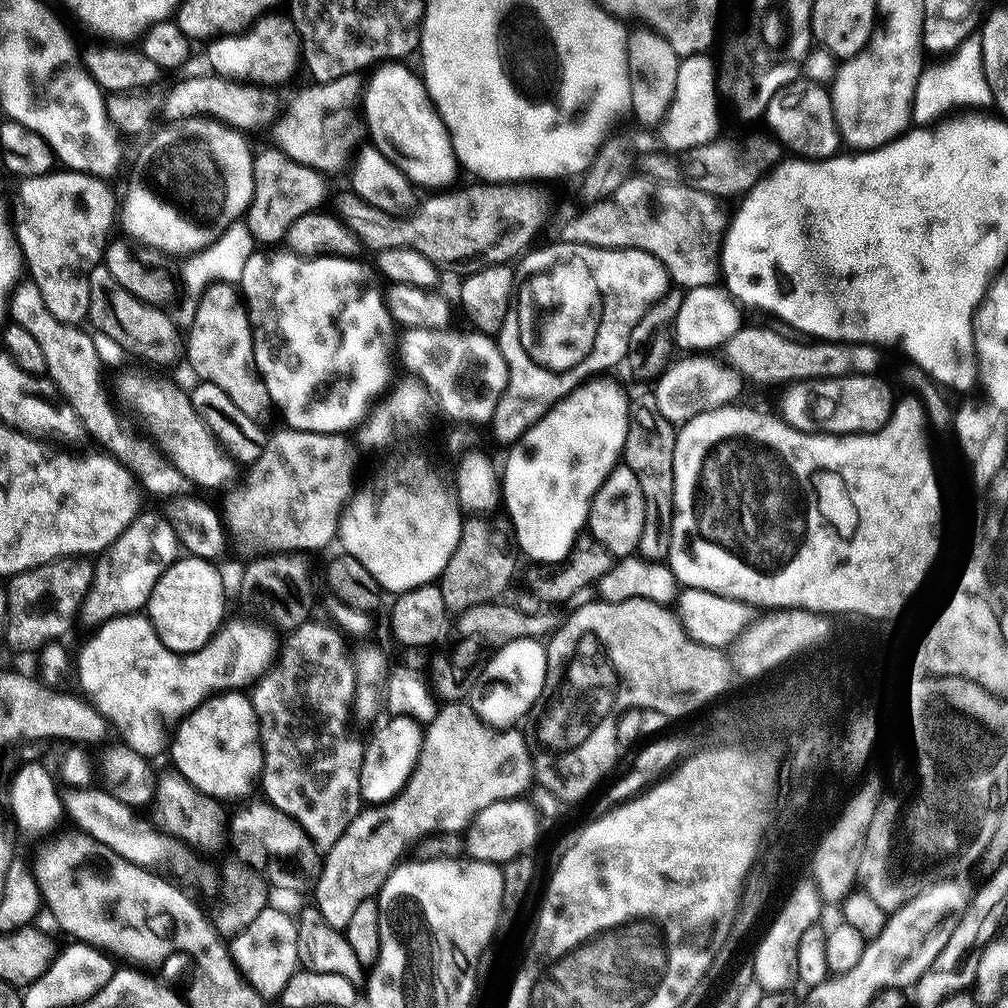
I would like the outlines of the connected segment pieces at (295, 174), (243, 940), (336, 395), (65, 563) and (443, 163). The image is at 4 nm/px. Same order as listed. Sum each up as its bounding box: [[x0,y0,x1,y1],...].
[[246,146,325,245],[230,906,301,998],[238,250,390,434],[2,558,94,650],[362,63,458,190]]

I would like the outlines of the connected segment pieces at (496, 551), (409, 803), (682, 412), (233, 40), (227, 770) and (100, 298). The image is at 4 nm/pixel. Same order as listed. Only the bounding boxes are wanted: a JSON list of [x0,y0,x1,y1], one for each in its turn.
[[438,514,516,614],[314,703,532,929],[653,353,744,426],[207,15,302,85],[170,690,264,802],[87,266,186,364]]

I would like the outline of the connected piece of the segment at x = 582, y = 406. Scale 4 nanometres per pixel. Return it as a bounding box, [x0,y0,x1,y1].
[502,378,630,566]

